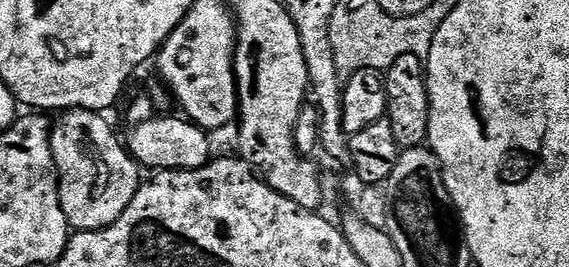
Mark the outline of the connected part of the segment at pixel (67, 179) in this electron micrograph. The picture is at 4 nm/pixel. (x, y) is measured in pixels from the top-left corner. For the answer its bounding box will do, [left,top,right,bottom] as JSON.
[51,111,141,232]

